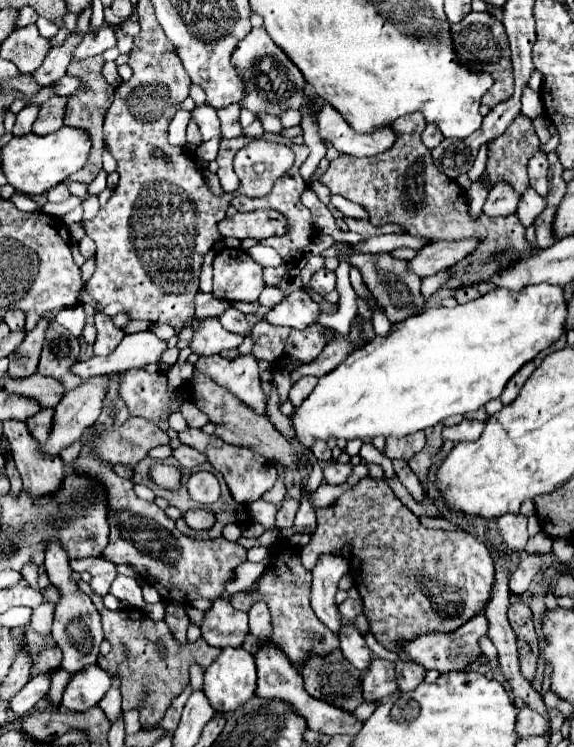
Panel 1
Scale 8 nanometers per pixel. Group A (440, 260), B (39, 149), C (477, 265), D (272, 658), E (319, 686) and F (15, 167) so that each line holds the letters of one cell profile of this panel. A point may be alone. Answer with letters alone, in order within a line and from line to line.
A
B F
C
D
E

